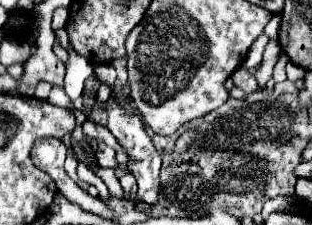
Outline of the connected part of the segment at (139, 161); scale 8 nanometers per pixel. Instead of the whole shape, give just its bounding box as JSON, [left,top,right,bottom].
[107,94,161,204]

